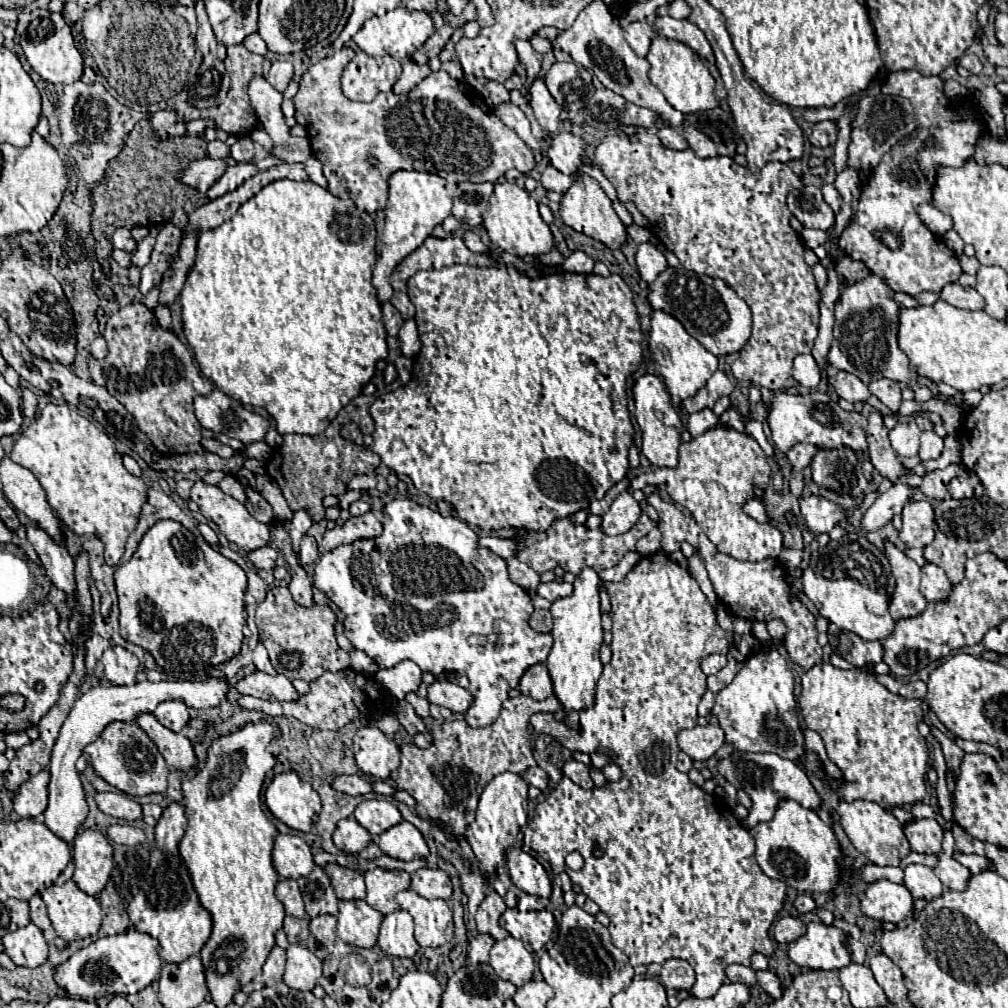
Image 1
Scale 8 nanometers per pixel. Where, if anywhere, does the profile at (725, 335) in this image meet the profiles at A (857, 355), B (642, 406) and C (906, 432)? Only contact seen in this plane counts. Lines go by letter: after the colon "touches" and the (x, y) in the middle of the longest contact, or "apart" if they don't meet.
A: apart
B: apart
C: apart

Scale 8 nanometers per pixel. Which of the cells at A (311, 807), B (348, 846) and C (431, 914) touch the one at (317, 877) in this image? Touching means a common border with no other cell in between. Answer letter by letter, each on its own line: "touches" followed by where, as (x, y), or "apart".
A: apart
B: apart
C: apart

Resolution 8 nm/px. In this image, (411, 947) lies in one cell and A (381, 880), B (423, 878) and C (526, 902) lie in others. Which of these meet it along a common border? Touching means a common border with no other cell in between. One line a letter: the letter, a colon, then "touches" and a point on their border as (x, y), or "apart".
A: touches (391, 912)
B: apart
C: apart

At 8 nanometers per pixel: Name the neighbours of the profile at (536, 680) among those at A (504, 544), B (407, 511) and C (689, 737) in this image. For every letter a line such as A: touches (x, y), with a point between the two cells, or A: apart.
A: apart
B: touches (526, 670)
C: apart

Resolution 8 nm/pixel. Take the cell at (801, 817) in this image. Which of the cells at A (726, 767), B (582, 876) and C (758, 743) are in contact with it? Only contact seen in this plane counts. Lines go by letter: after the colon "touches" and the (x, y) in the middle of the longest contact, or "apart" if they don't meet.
A: touches (777, 806)
B: touches (758, 863)
C: apart

